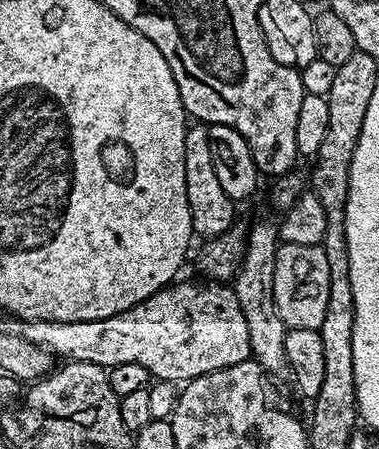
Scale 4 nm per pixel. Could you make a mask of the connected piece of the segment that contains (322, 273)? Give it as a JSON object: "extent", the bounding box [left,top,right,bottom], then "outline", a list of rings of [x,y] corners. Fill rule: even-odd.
{"extent":[274,244,328,329],"outline":[[[282,244],[276,254],[274,293],[276,294],[276,310],[280,310],[280,318],[286,323],[287,329],[321,329],[324,322],[324,310],[328,310],[328,258],[326,257],[325,248],[321,246]]]}

